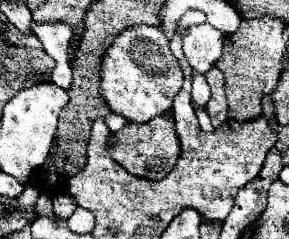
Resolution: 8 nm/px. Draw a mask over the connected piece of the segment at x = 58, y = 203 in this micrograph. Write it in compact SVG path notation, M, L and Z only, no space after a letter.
M57 194L53 198L53 210L61 218L69 218L69 214L73 214L75 208L77 208L77 202L69 194Z

